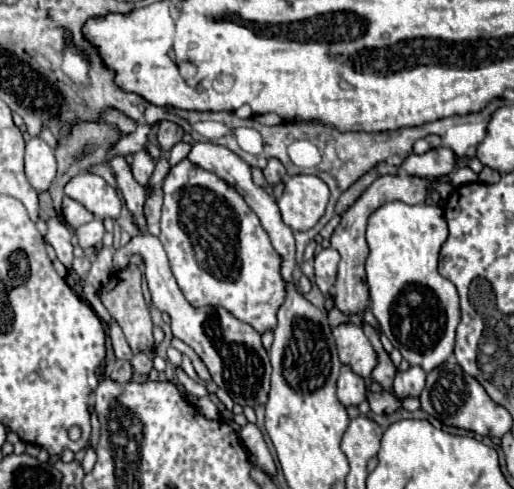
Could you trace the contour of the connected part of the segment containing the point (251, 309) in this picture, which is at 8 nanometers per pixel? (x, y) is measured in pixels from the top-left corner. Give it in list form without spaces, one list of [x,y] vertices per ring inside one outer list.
[[[187,157],[171,167],[163,183],[165,203],[161,215],[161,243],[167,251],[171,271],[177,279],[179,289],[193,307],[203,305],[221,305],[239,321],[249,323],[259,333],[275,329],[277,309],[285,299],[285,283],[281,279],[279,267],[281,259],[275,253],[269,235],[261,227],[259,217],[245,203],[245,199],[215,173],[193,165]]]

